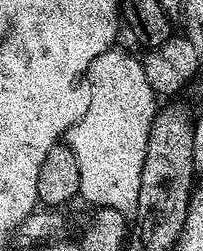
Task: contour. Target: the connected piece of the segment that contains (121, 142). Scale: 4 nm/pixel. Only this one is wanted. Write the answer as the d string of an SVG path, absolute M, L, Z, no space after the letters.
M112 47L93 59L87 78L91 84L91 98L85 115L67 132L66 144L77 155L81 167L81 190L91 197L128 197L131 203L138 202L141 187L141 171L145 163L147 133L151 129L151 120L156 115L157 94L150 86L143 69L143 61L133 54L126 53L120 47Z

